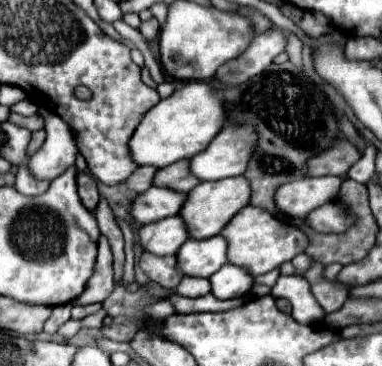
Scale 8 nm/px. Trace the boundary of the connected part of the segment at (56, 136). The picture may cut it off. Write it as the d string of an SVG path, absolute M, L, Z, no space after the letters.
M41 107L39 113L45 117L45 133L47 139L41 149L29 157L27 165L37 179L55 179L75 165L75 157L79 153L75 131L55 113Z

